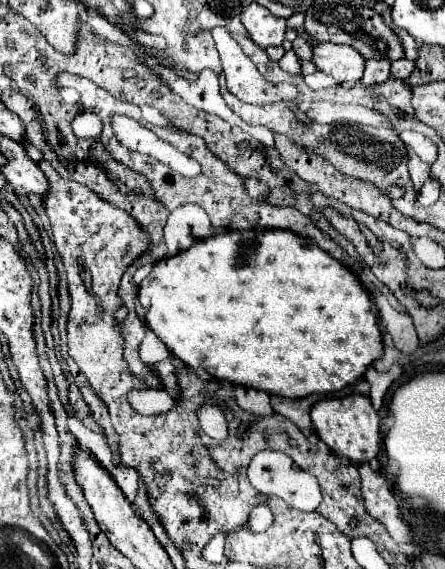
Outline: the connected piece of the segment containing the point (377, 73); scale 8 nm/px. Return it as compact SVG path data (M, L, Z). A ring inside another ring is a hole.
M367 60L361 82L365 86L373 86L373 84L385 82L389 78L389 64L391 64L389 60Z

